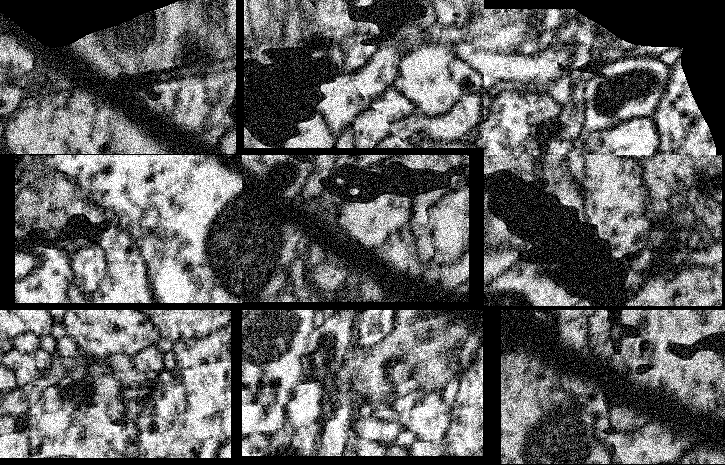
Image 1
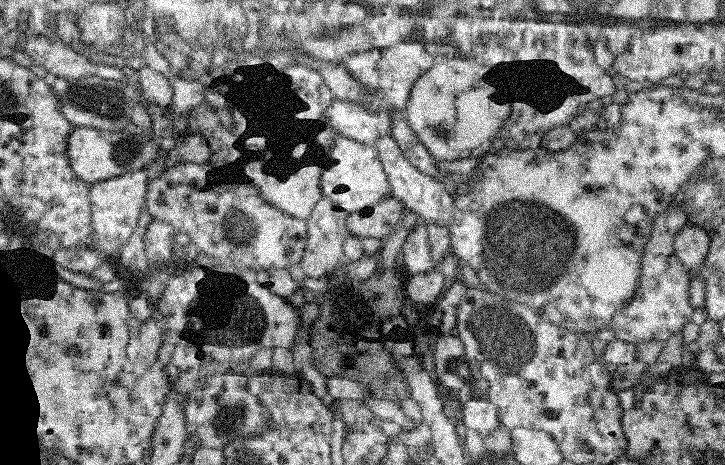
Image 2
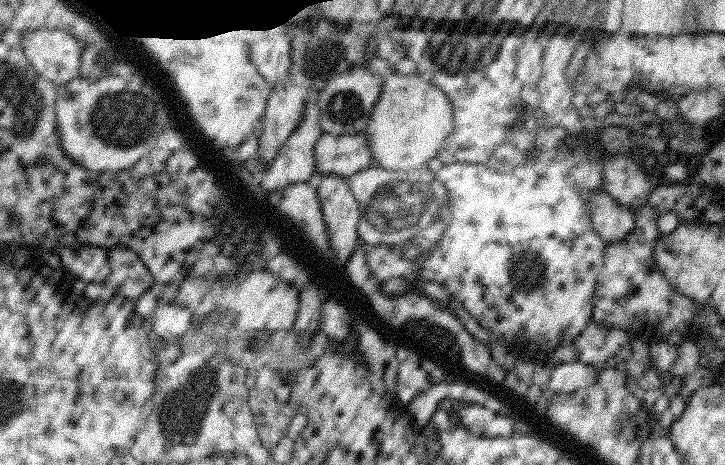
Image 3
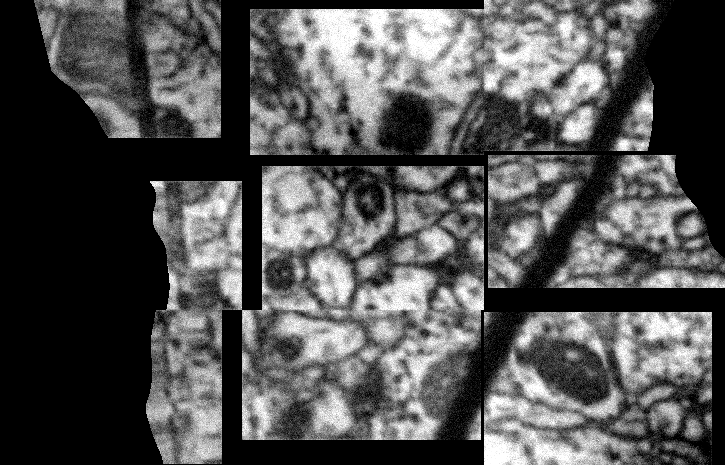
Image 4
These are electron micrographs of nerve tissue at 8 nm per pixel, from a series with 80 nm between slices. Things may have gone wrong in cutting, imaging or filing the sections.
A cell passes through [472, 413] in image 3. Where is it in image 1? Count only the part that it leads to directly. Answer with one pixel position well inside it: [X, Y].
[304, 408]

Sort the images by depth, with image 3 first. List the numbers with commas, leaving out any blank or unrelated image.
3, 4, 2, 1

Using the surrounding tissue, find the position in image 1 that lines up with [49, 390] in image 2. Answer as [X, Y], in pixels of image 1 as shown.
[696, 387]

